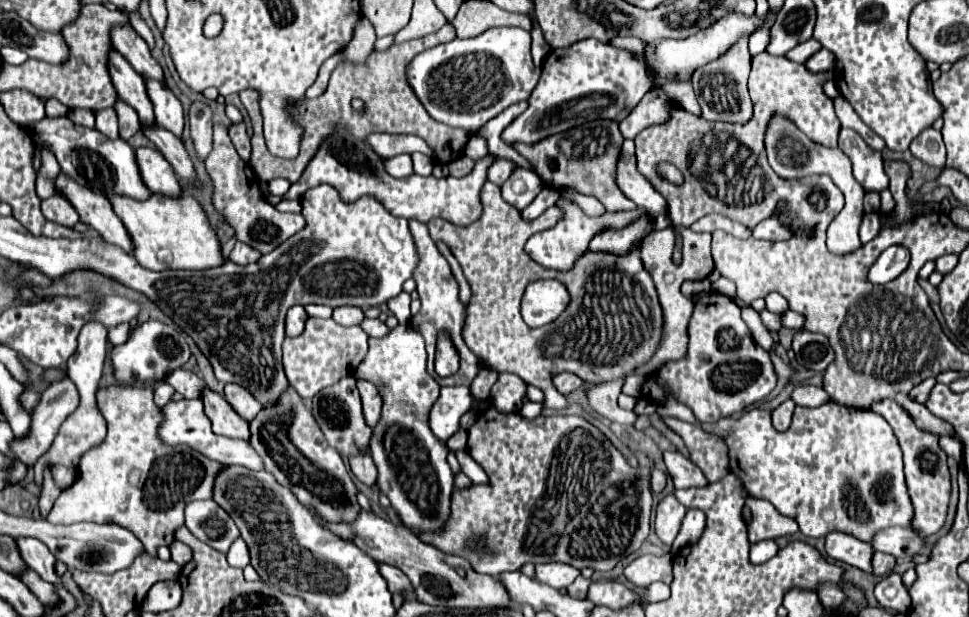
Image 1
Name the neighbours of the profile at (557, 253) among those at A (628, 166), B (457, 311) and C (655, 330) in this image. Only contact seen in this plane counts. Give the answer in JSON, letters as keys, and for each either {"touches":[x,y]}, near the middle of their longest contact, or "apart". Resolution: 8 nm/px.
{"A":{"touches":[643,207]},"B":"apart","C":{"touches":[545,266]}}

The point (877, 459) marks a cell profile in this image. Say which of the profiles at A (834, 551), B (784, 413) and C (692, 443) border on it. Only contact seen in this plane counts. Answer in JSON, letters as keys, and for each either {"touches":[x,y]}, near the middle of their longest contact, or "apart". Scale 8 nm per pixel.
{"A":{"touches":[848,534]},"B":{"touches":[774,426]},"C":{"touches":[722,441]}}

